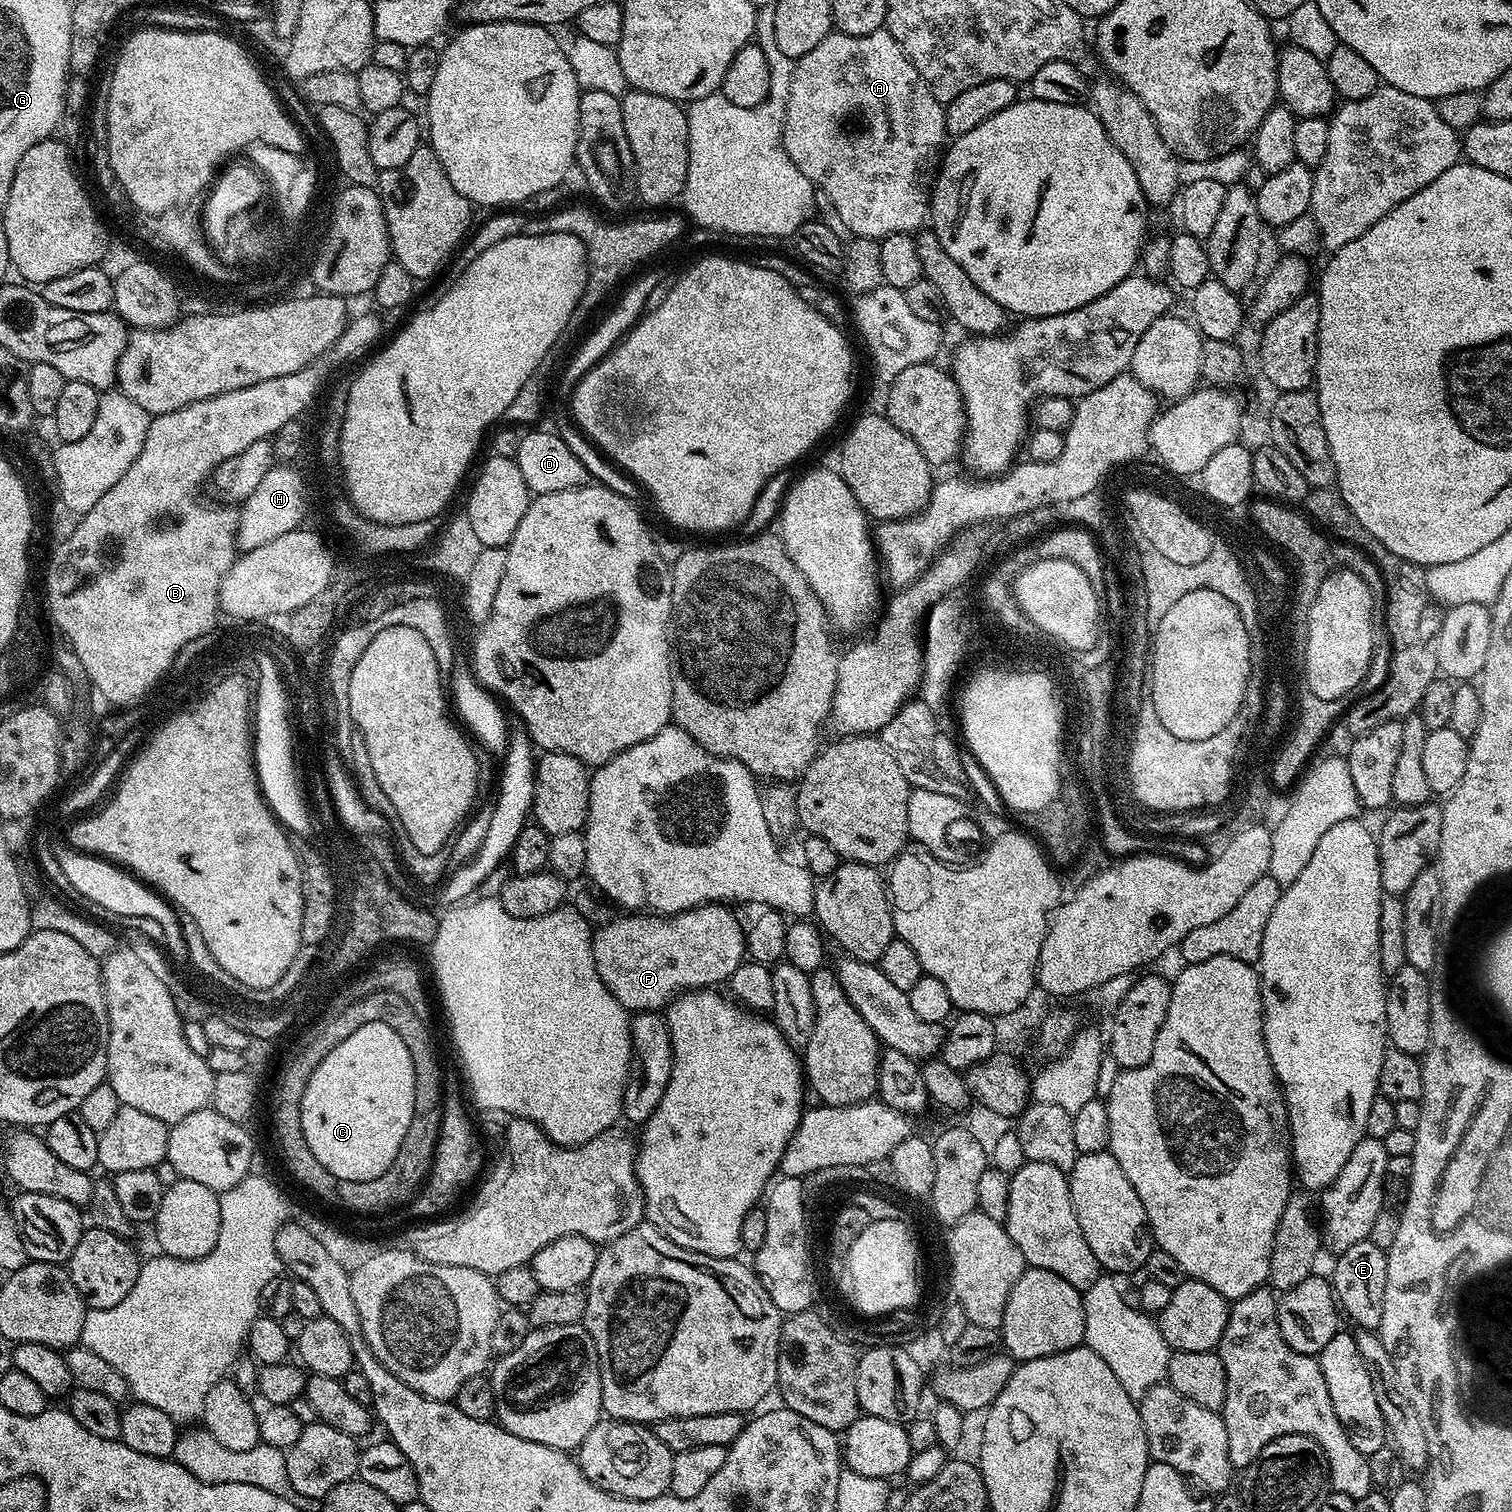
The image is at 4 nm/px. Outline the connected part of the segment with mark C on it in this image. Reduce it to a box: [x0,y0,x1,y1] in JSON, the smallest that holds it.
[301,1018,414,1182]

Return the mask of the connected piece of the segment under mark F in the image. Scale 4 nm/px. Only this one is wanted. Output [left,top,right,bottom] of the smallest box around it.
[592,902,746,1013]

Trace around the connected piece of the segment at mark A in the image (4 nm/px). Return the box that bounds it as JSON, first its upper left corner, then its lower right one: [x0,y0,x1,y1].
[784,30,946,240]

